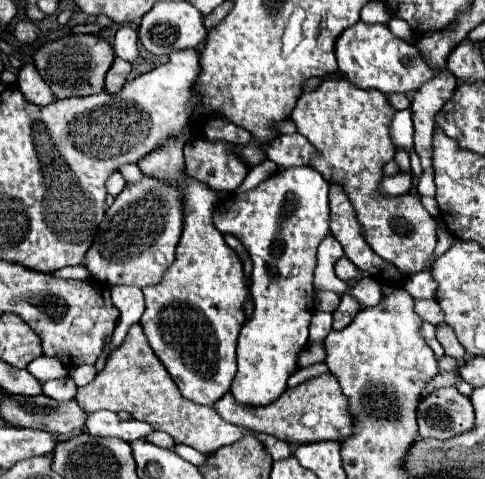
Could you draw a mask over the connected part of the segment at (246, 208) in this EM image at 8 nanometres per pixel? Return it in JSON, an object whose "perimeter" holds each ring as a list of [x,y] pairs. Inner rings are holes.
{"perimeter":[[[287,168],[279,170],[269,180],[263,180],[257,188],[231,194],[219,202],[213,214],[213,224],[219,232],[233,234],[241,240],[245,250],[253,260],[251,274],[251,298],[255,304],[253,316],[243,324],[237,344],[237,374],[231,384],[231,394],[237,402],[247,406],[265,406],[277,400],[285,388],[289,376],[297,370],[299,352],[307,346],[309,338],[309,322],[315,312],[315,290],[313,290],[313,272],[315,272],[315,254],[317,246],[323,240],[325,232],[329,232],[329,182],[309,168]]]}

